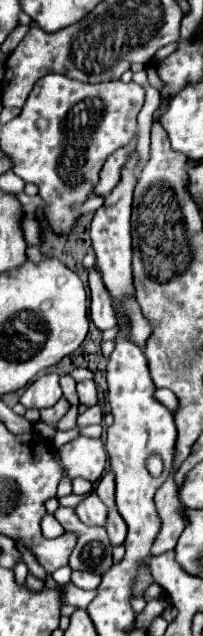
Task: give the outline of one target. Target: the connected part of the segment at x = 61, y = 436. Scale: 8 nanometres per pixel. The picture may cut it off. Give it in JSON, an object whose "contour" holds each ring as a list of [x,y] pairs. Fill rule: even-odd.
{"contour":[[[74,428],[68,431],[56,431],[56,435],[52,439],[52,445],[55,449],[60,448],[66,442],[71,441],[76,438],[80,434],[80,430],[78,428]]]}

